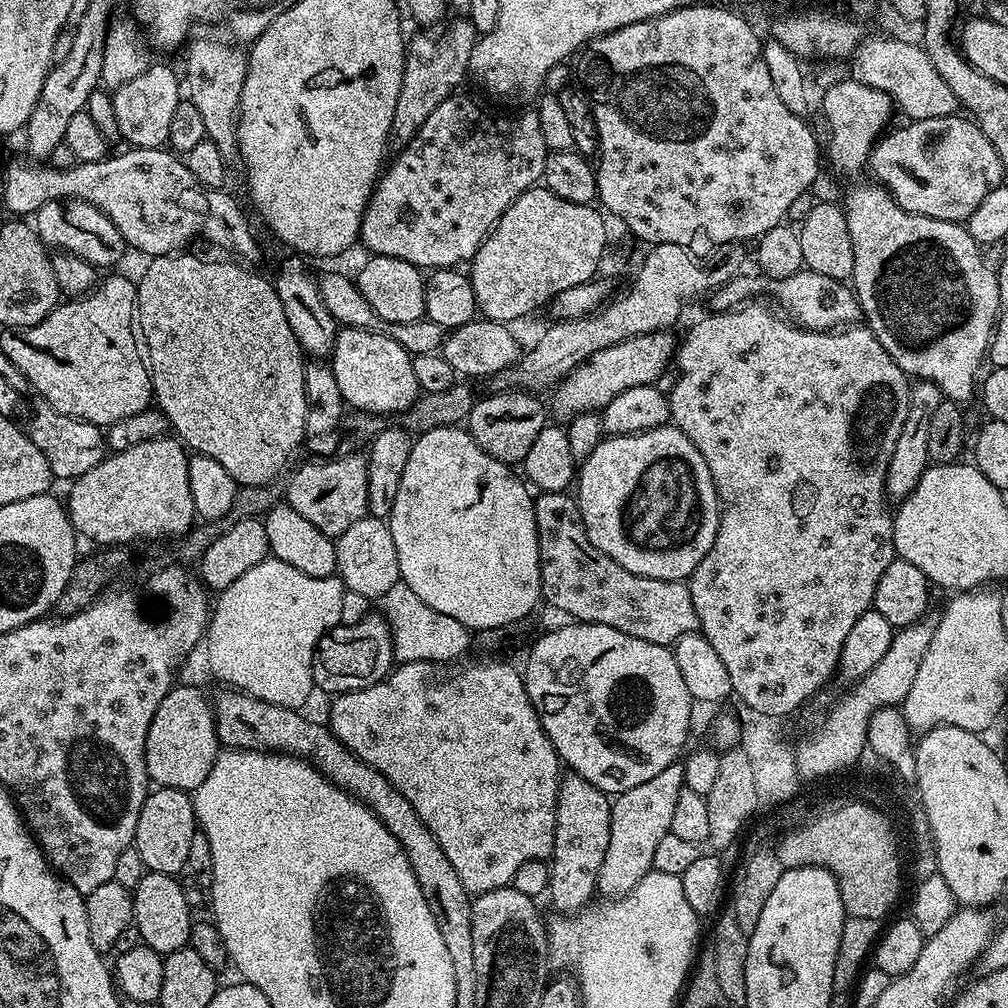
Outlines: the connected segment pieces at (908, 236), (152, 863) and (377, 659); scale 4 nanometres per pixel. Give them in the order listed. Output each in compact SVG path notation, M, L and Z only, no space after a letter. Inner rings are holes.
M871 183L856 184L850 190L848 188L842 200L854 252L854 266L850 280L854 285L856 299L860 301L860 311L866 321L866 327L876 335L878 342L882 342L882 346L886 346L886 354L890 354L894 358L894 362L898 362L898 366L908 377L917 378L919 381L929 380L931 384L937 384L940 387L941 397L957 402L965 402L964 400L971 398L972 391L975 388L977 391L978 377L981 375L980 363L986 360L989 355L992 333L1000 314L1000 281L997 273L994 271L993 265L991 268L984 261L984 256L980 253L982 251L981 245L971 236L963 223L919 216L913 212L902 210L902 206L898 206L898 202L884 187L883 183Z
M156 786L149 791L146 802L142 802L142 814L138 814L134 846L147 871L179 877L187 869L190 842L197 830L196 811L191 795L182 788Z
M365 615L356 624L331 628L318 642L312 659L312 682L317 689L331 694L368 688L384 679L394 667L395 647L391 626L383 615Z

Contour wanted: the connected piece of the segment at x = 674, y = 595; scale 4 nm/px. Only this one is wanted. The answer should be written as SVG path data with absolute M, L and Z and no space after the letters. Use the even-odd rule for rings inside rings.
M540 492L534 500L540 555L540 595L543 603L565 612L565 617L585 624L601 624L646 642L675 645L679 636L697 631L696 611L687 583L682 580L642 578L630 574L614 558L602 554L580 521L580 505L575 495Z

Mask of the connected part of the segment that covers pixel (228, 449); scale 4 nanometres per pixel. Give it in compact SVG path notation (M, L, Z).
M188 254L151 257L136 284L136 315L134 320L138 325L143 347L146 349L146 363L152 378L152 395L155 407L166 414L171 431L193 453L214 458L214 462L223 466L230 473L230 478L236 480L237 485L273 483L279 477L276 475L283 470L284 463L291 458L292 451L304 444L304 427L306 426L305 353L300 347L298 338L294 338L294 330L290 330L290 322L286 322L286 310L282 310L282 302L278 302L276 285L269 277L267 280L266 277L259 276L254 269L243 268L242 265L235 264L235 262L240 262L232 258L224 258L228 260L203 260L200 256L184 255Z

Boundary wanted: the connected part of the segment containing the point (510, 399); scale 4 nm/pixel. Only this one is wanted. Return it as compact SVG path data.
M523 390L506 392L493 391L492 396L484 396L475 401L466 419L468 432L494 458L509 466L519 465L530 454L530 446L534 446L534 438L546 427L544 420L544 404L539 395Z

